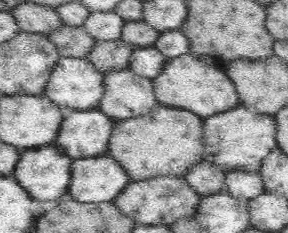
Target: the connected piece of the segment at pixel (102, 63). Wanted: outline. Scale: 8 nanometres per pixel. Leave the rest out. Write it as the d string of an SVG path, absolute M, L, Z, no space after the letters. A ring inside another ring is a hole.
M120 37L113 40L97 41L95 47L85 56L100 72L106 73L128 67L134 46Z

